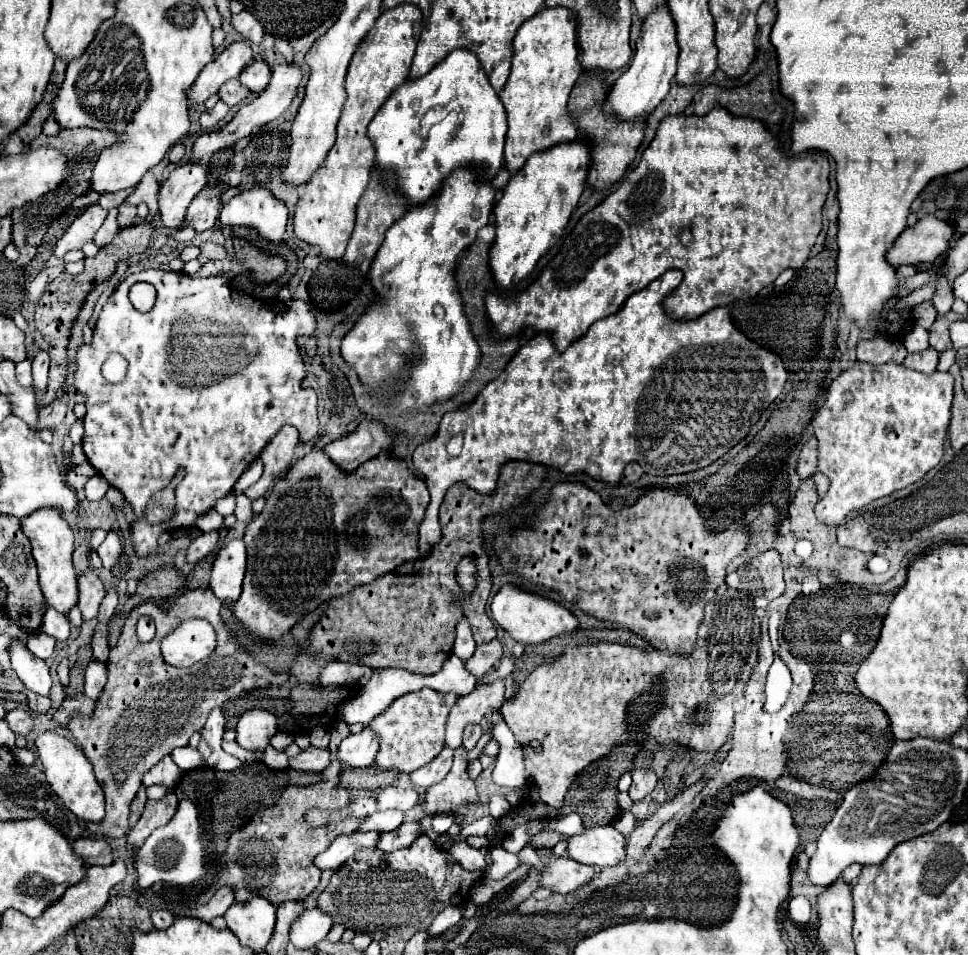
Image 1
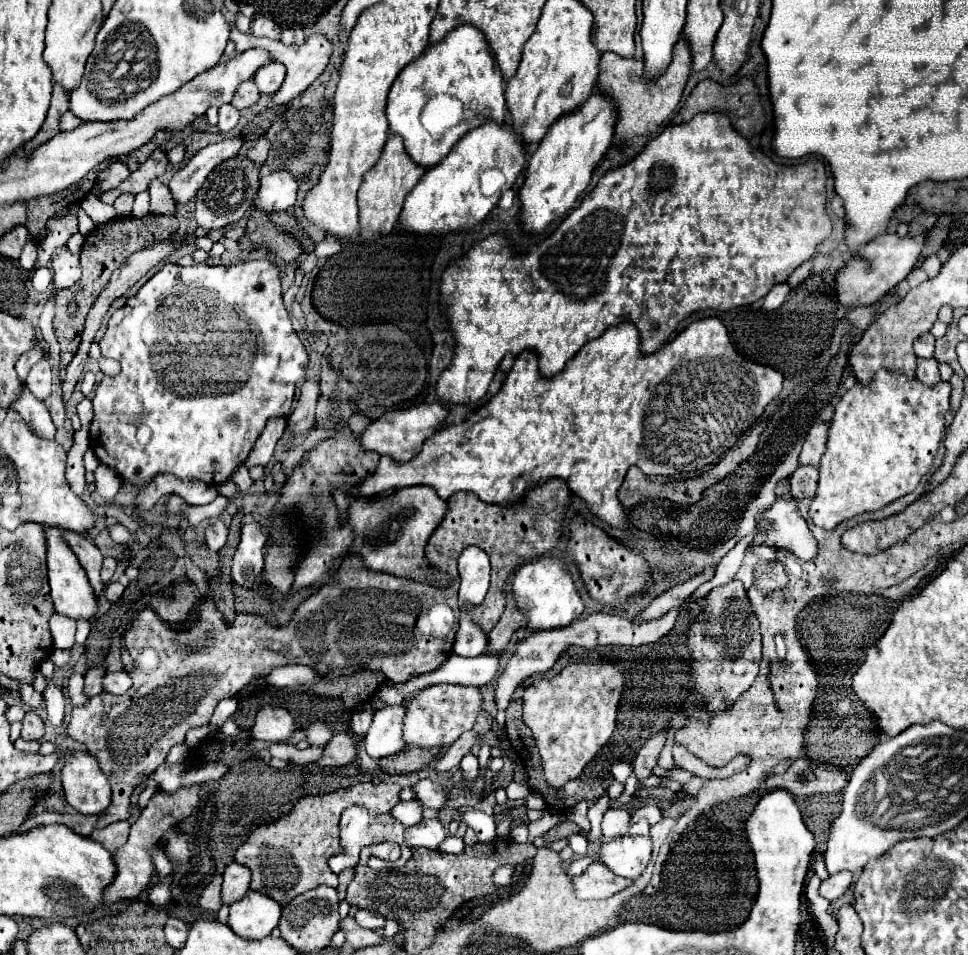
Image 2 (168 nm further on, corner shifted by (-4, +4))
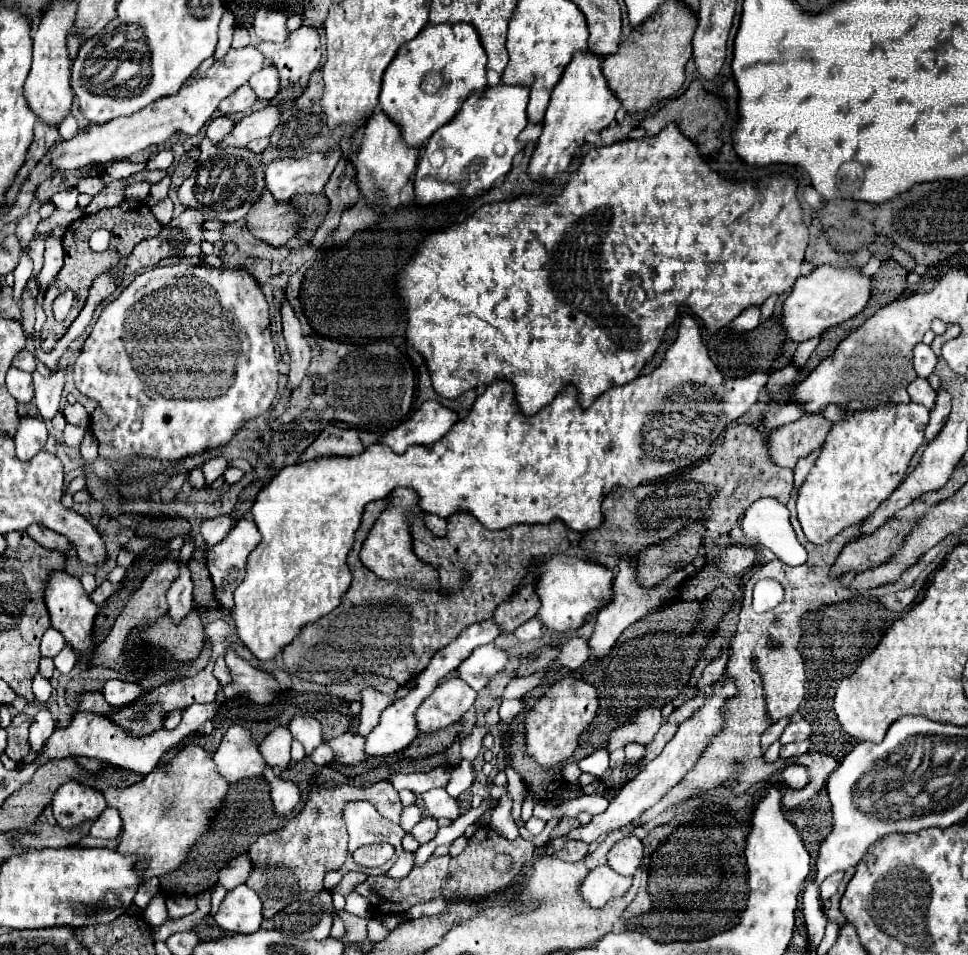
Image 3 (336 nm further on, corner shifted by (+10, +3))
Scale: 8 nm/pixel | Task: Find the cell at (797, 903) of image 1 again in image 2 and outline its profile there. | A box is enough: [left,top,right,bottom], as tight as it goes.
[820,871,852,901]

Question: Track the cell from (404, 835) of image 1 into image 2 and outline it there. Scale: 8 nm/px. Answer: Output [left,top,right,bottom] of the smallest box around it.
[406,819,446,849]

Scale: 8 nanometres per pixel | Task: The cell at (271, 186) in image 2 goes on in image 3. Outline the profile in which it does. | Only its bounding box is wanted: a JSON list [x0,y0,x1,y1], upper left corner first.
[264,152,342,202]

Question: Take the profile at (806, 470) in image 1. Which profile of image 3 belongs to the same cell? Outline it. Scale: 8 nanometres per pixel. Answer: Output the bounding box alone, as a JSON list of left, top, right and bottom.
[768,414,832,468]

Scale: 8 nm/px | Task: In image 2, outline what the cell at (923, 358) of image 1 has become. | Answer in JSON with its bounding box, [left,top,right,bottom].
[916,359,940,387]

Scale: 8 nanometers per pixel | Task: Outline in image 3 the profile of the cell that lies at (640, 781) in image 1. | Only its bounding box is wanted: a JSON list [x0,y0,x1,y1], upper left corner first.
[608,708,664,750]

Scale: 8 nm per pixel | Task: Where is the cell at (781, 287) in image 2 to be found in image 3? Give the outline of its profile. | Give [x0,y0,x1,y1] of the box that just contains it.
[732,306,760,332]

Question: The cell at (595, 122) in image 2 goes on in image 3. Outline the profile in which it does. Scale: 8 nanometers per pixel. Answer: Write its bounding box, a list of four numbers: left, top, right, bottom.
[528,52,618,180]

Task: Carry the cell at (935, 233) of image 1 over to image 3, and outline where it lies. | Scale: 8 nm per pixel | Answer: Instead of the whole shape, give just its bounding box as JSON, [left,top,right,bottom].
[782,264,872,342]

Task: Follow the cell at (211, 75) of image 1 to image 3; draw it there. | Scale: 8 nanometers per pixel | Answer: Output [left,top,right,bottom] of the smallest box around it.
[50,46,266,172]

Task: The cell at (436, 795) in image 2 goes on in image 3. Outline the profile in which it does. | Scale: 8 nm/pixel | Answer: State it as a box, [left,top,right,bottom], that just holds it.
[422,788,460,820]

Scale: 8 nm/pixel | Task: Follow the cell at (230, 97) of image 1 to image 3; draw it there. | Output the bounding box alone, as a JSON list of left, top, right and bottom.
[218,84,256,116]

